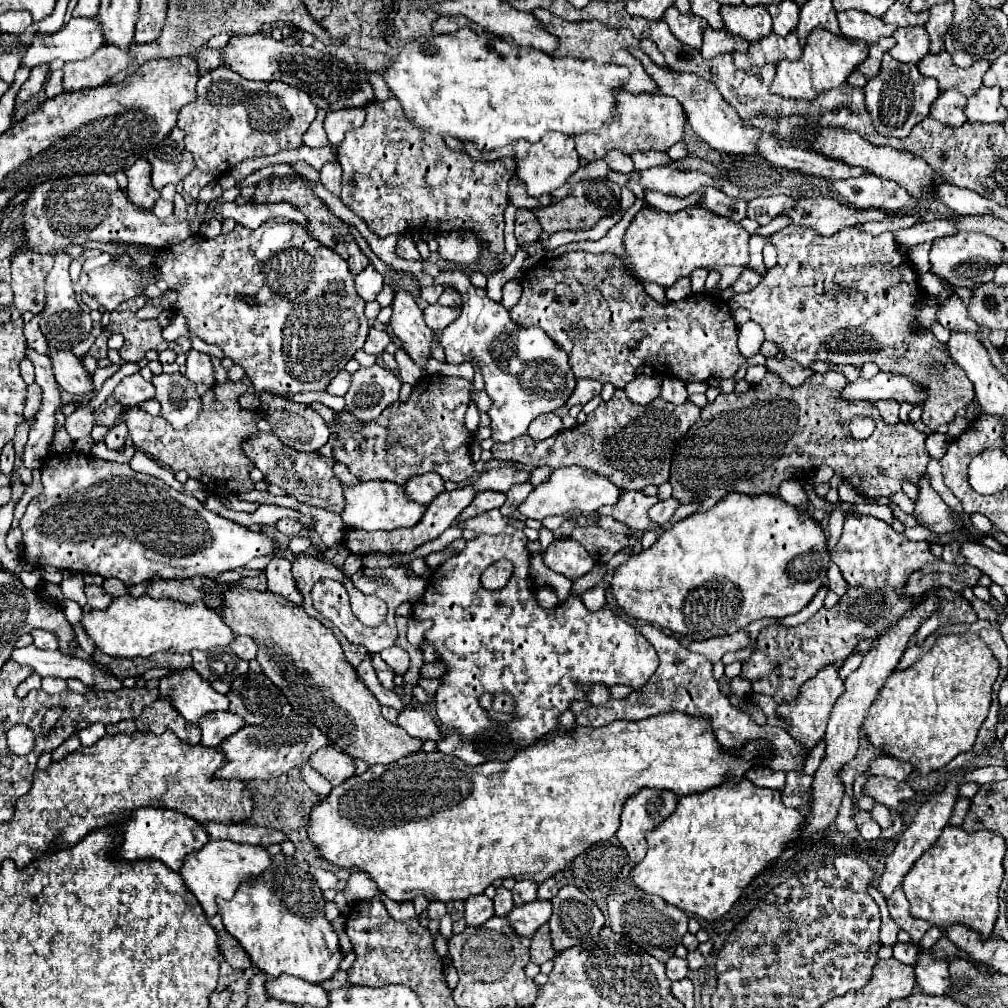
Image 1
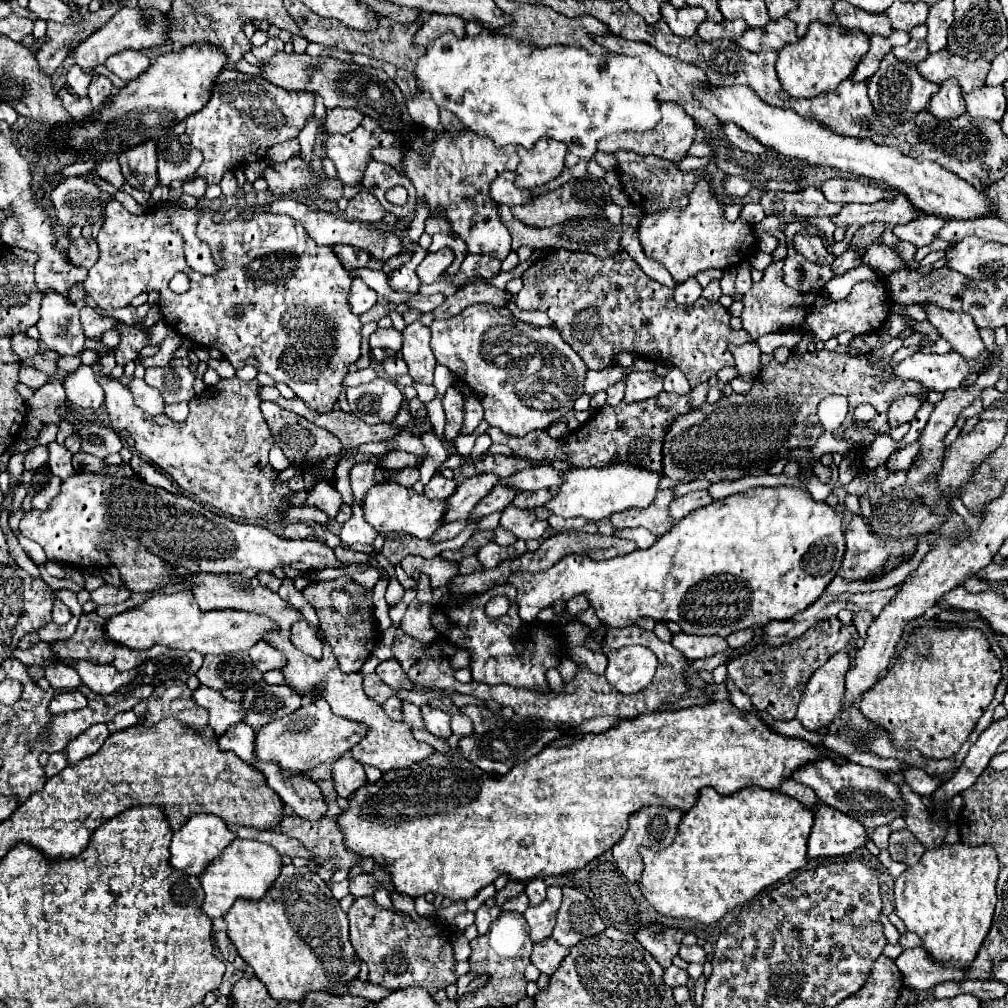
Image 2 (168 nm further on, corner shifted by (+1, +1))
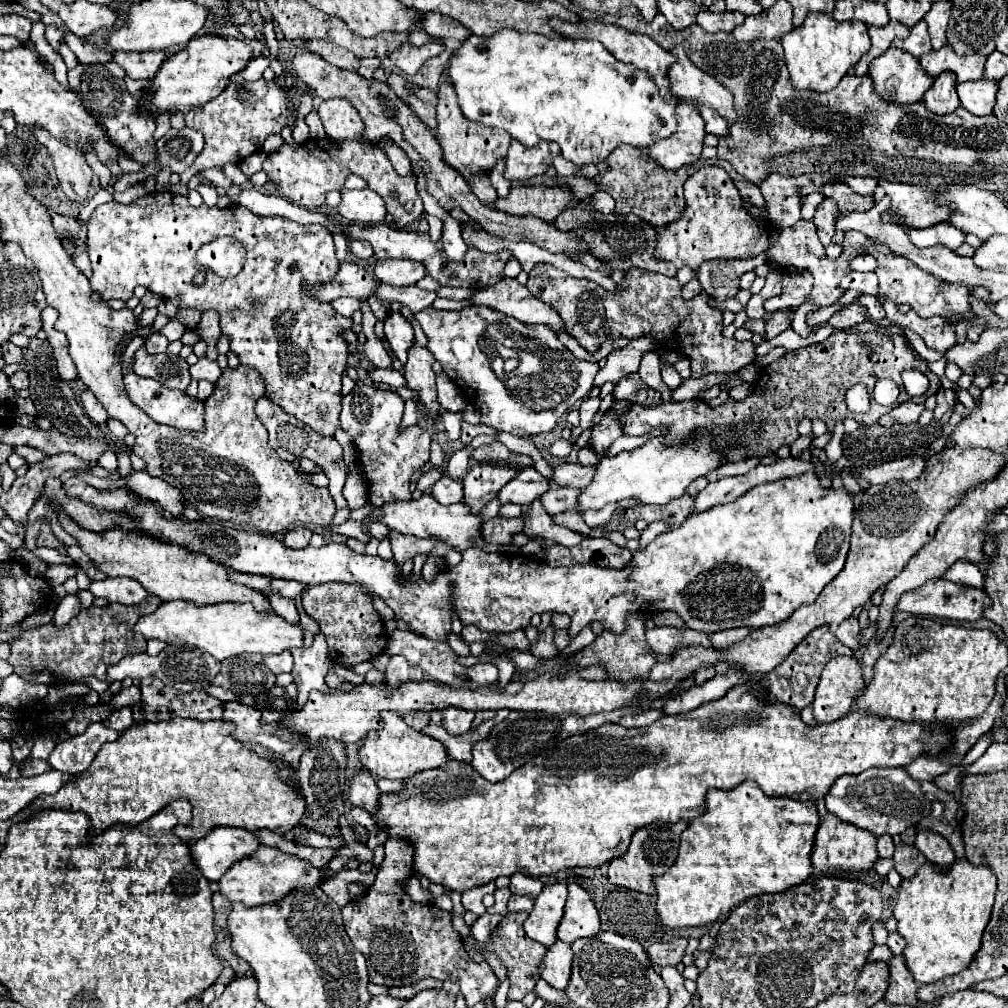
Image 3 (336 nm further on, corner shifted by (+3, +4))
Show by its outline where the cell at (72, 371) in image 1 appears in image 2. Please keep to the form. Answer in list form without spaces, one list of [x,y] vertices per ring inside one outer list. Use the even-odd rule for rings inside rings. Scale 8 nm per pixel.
[[[81,365],[71,371],[63,379],[63,387],[67,391],[67,399],[75,407],[97,411],[103,405],[103,389],[95,379],[93,367],[89,365]]]

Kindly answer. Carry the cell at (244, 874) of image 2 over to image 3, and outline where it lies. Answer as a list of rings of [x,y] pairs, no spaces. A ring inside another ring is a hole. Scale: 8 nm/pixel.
[[[261,846],[257,850],[257,854],[253,854],[249,858],[243,858],[241,862],[231,866],[223,874],[223,878],[219,880],[219,890],[231,902],[243,902],[245,906],[253,908],[253,906],[261,906],[261,904],[279,902],[281,898],[285,898],[285,894],[289,894],[293,890],[319,886],[321,878],[323,878],[321,870],[311,866],[309,862],[305,862],[305,860],[293,856],[293,854],[285,854],[281,850]]]

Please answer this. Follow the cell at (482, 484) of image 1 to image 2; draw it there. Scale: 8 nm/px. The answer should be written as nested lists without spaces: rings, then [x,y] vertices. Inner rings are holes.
[[[543,463],[543,465],[535,465],[523,471],[517,471],[515,475],[507,477],[507,487],[513,487],[517,491],[535,491],[535,489],[549,489],[549,487],[559,487],[561,485],[561,477],[559,473]]]

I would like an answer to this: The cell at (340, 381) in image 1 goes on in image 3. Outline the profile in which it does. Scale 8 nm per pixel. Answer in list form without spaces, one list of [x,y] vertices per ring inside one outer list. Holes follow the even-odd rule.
[[[375,368],[373,372],[369,372],[369,378],[375,380],[375,382],[385,382],[385,384],[389,384],[389,386],[393,386],[393,388],[407,386],[403,374],[397,372],[395,368]]]

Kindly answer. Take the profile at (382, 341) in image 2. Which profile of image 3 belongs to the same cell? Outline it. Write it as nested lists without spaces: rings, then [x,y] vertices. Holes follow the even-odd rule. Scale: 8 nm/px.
[[[401,312],[389,314],[383,324],[385,324],[385,336],[387,336],[395,356],[401,360],[401,364],[405,364],[409,348],[415,344],[413,326],[401,316]]]

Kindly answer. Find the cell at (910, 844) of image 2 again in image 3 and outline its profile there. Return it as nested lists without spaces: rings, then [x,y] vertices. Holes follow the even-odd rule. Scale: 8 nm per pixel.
[[[907,844],[895,848],[893,860],[895,860],[895,870],[901,874],[901,878],[913,878],[913,874],[917,874],[917,870],[927,862],[925,856],[915,846]]]

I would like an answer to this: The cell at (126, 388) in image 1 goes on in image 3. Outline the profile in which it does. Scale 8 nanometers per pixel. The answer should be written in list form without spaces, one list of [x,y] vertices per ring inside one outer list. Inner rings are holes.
[[[127,372],[123,376],[123,382],[125,382],[125,392],[127,392],[129,400],[135,406],[139,406],[147,416],[151,416],[155,422],[165,424],[165,426],[173,426],[177,430],[187,430],[187,432],[201,432],[205,428],[205,422],[203,422],[203,402],[201,400],[189,398],[181,390],[165,388],[161,382],[157,382],[153,378],[137,376],[135,372]]]

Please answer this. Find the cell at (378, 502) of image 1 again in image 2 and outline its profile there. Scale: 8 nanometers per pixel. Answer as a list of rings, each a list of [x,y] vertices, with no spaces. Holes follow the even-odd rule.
[[[375,483],[365,499],[363,499],[363,515],[369,525],[375,527],[377,533],[391,533],[391,531],[405,531],[419,539],[429,539],[441,523],[445,501],[429,501],[425,495],[417,495],[413,487],[403,487],[399,483]]]

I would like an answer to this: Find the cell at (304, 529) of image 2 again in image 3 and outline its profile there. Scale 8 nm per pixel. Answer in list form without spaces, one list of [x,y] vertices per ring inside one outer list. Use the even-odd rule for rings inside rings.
[[[303,526],[297,528],[297,530],[291,530],[283,536],[283,544],[287,548],[305,548],[309,544],[309,540],[311,540],[311,532]]]

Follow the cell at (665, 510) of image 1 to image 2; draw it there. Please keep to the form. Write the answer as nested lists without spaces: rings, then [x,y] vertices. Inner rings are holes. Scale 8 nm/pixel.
[[[693,491],[693,493],[687,493],[683,497],[677,497],[675,501],[671,501],[671,519],[677,523],[679,519],[683,519],[685,515],[689,515],[691,511],[699,509],[699,507],[705,507],[709,505],[713,499],[709,497],[707,491]]]

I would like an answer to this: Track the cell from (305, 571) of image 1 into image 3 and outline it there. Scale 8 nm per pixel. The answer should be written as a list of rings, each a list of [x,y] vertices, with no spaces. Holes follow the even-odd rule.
[[[329,582],[325,584],[325,588],[309,586],[303,592],[303,608],[313,620],[319,622],[329,646],[331,660],[341,666],[355,666],[359,662],[367,662],[379,656],[387,648],[389,634],[383,626],[385,622],[373,606],[373,600],[353,584]]]

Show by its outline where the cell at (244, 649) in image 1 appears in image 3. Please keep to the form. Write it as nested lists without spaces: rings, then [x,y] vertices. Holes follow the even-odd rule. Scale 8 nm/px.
[[[281,652],[281,654],[275,654],[275,656],[267,656],[265,664],[269,666],[269,670],[273,674],[291,672],[291,668],[293,668],[293,656],[291,656],[291,652]]]

